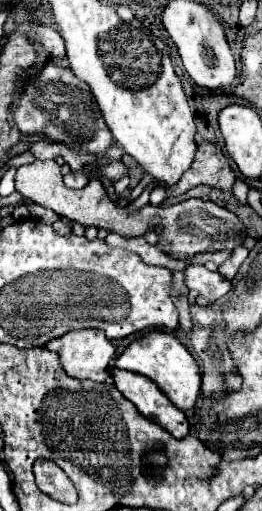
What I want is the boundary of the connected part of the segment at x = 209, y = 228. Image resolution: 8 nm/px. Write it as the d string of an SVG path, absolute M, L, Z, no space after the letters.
M34 161L30 165L18 167L16 173L16 191L30 199L32 203L38 203L42 207L48 207L56 211L60 217L66 217L68 221L82 223L86 227L94 225L98 229L106 229L112 233L122 235L124 239L134 239L134 237L144 237L148 231L158 233L156 245L160 247L162 253L166 253L172 259L190 259L198 253L206 251L226 251L234 249L244 243L246 239L246 227L242 221L228 209L212 203L212 201L202 201L202 199L186 199L180 203L172 205L146 205L136 213L130 213L124 207L118 207L106 193L104 183L100 179L92 179L84 189L68 189L62 183L62 173L56 161Z

